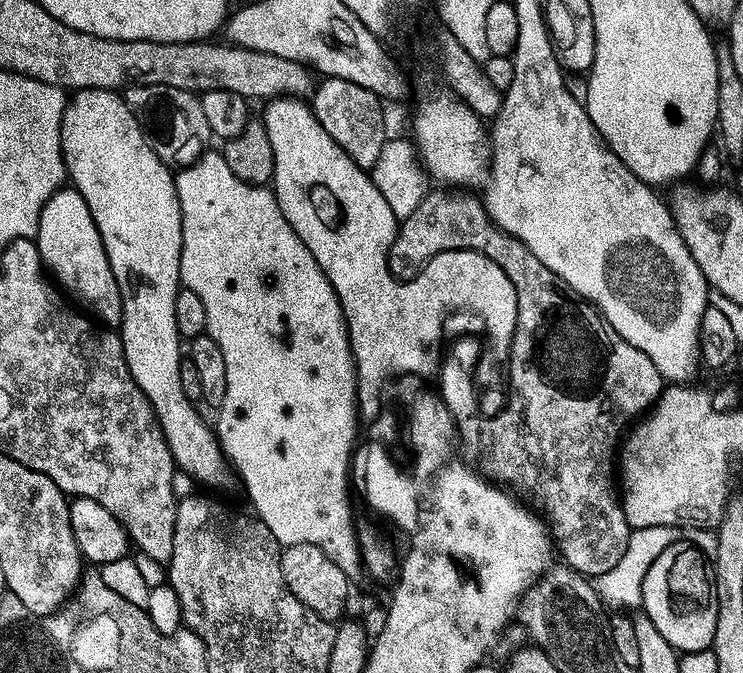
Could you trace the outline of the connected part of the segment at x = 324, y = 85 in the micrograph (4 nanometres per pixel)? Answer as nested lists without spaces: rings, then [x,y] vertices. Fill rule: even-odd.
[[[333,76],[321,79],[310,96],[312,113],[322,122],[322,130],[334,138],[334,142],[359,168],[371,170],[378,162],[378,154],[386,139],[384,112],[380,109],[381,97],[375,96],[358,82],[346,82],[346,78]],[[321,83],[321,84],[320,84]]]

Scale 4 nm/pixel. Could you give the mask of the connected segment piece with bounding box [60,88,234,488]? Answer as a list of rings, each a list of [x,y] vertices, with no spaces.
[[[82,88],[73,91],[68,105],[64,107],[60,137],[62,138],[67,179],[70,181],[71,187],[80,192],[82,198],[86,198],[86,206],[90,206],[90,214],[98,226],[98,234],[102,238],[102,246],[106,250],[106,258],[110,262],[110,270],[114,270],[114,278],[118,282],[118,290],[122,294],[122,318],[118,325],[118,335],[124,347],[130,374],[154,410],[156,421],[160,424],[162,434],[172,451],[172,457],[176,460],[177,469],[183,475],[192,477],[197,485],[209,484],[212,488],[224,488],[231,480],[234,480],[233,469],[230,467],[228,459],[224,457],[224,451],[220,448],[220,441],[216,438],[213,425],[209,421],[207,424],[200,417],[199,410],[196,409],[199,407],[190,398],[186,398],[186,394],[182,394],[182,378],[180,377],[180,361],[182,359],[180,347],[182,347],[182,341],[178,334],[178,326],[174,326],[174,298],[176,297],[176,291],[182,287],[179,274],[179,256],[182,250],[182,214],[180,213],[173,169],[161,162],[158,154],[154,154],[150,142],[144,136],[143,130],[140,129],[140,123],[134,118],[134,114],[130,110],[128,103],[124,100],[123,95],[119,91],[110,88]]]

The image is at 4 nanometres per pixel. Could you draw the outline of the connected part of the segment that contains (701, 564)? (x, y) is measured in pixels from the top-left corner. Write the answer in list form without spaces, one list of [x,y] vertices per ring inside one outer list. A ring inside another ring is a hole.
[[[677,542],[662,550],[662,554],[654,558],[654,566],[650,566],[644,579],[642,612],[650,618],[650,622],[654,622],[658,634],[662,634],[662,638],[666,638],[666,642],[670,642],[677,653],[709,651],[714,638],[714,622],[718,618],[718,598],[712,584],[712,569],[705,553],[691,542]]]

